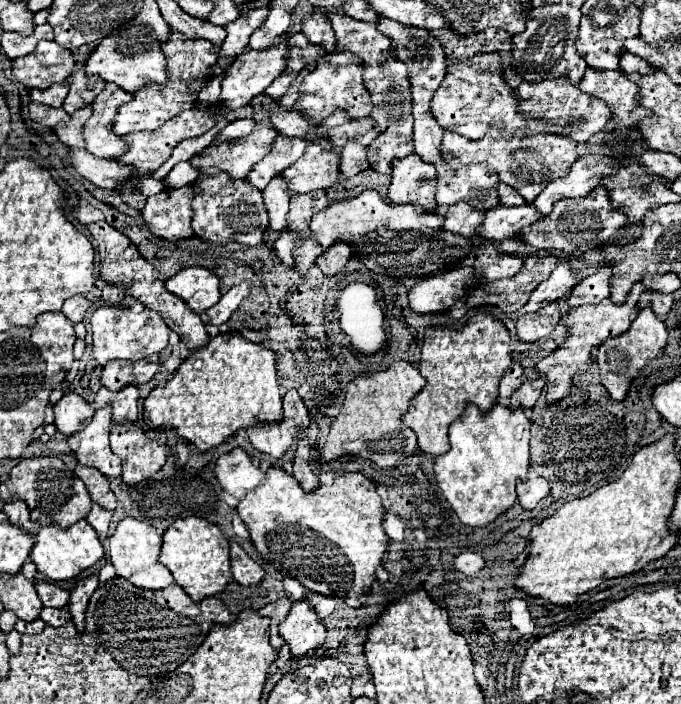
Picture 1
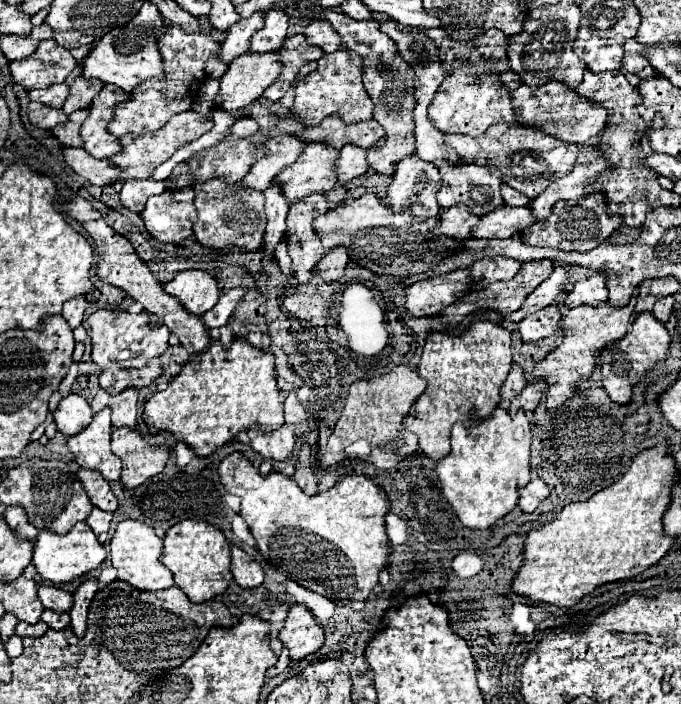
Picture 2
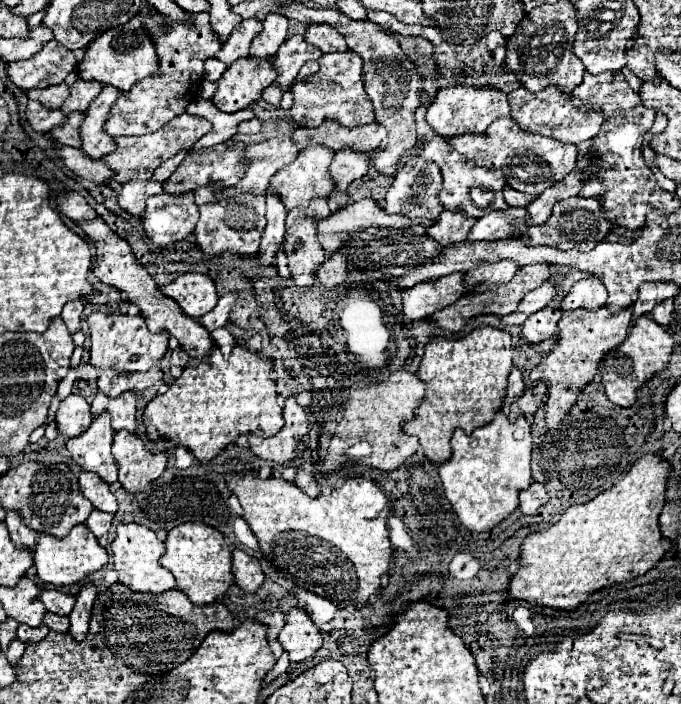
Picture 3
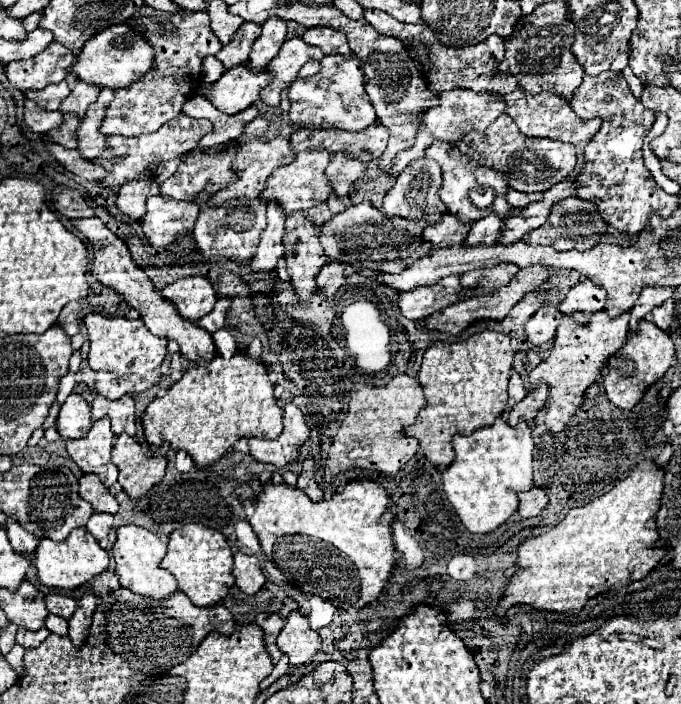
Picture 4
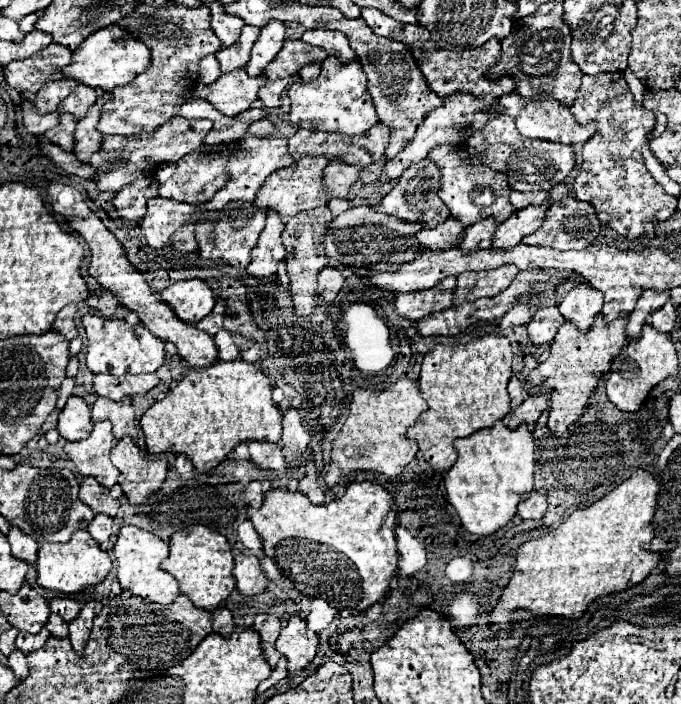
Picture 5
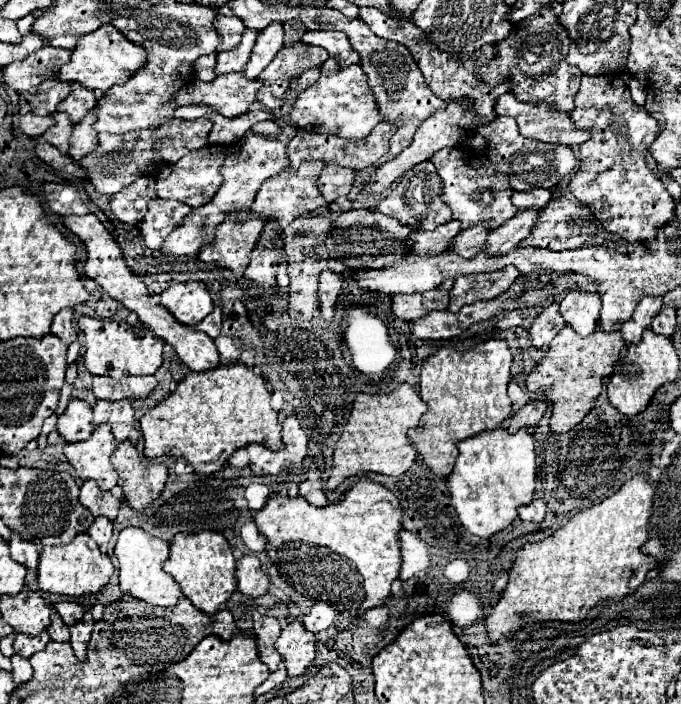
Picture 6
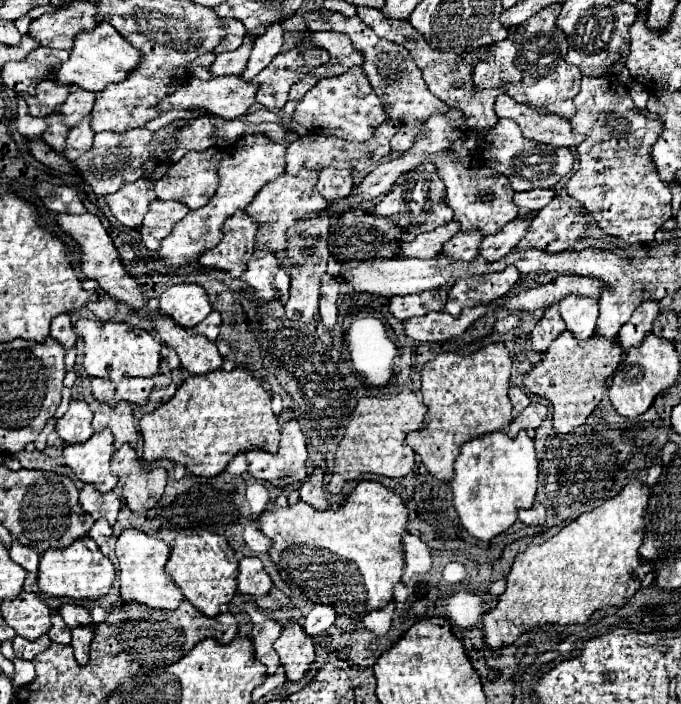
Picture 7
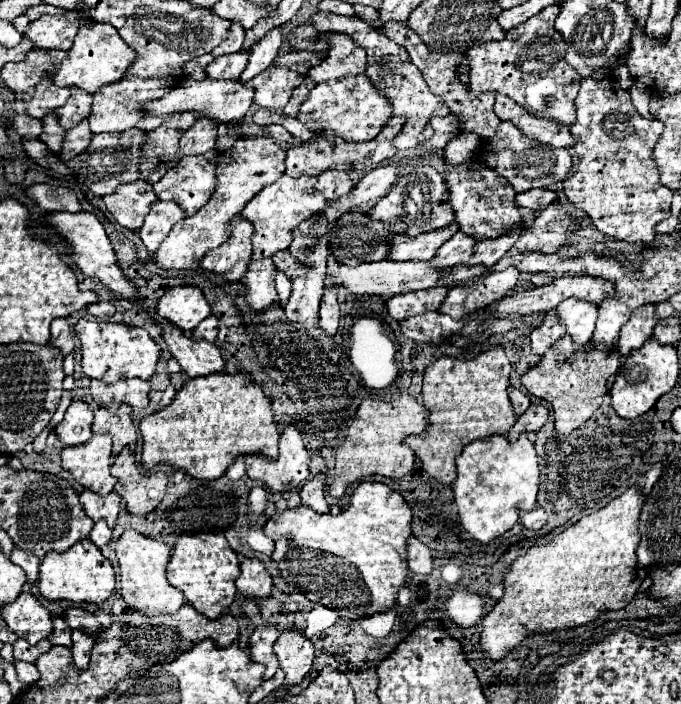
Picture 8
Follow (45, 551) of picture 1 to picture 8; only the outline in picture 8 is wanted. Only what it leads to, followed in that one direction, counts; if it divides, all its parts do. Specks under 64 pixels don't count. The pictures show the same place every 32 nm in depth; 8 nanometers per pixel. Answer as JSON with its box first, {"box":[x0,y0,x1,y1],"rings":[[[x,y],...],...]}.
{"box":[38,540,114,604],"rings":[[[82,540],[80,544],[74,544],[68,552],[62,552],[62,554],[50,552],[50,556],[46,556],[40,562],[38,588],[46,600],[102,604],[114,592],[114,568],[90,540]]]}

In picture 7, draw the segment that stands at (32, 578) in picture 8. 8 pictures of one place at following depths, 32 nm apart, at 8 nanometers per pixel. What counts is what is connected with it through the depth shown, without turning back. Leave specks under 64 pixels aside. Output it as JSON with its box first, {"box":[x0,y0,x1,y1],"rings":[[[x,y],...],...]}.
{"box":[10,540,40,574],"rings":[[[16,540],[12,542],[10,558],[12,558],[12,562],[20,564],[26,572],[32,572],[32,574],[38,572],[38,560],[40,560],[40,556],[36,552],[32,552],[32,548],[24,548],[22,544],[16,544]]]}

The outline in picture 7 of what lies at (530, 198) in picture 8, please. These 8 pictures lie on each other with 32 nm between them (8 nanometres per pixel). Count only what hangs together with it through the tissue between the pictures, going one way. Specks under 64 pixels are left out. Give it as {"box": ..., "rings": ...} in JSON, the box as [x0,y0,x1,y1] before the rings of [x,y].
{"box":[514,190,556,212],"rings":[[[528,190],[528,192],[516,192],[514,194],[514,204],[518,208],[526,208],[532,212],[542,210],[552,198],[556,196],[554,190]]]}

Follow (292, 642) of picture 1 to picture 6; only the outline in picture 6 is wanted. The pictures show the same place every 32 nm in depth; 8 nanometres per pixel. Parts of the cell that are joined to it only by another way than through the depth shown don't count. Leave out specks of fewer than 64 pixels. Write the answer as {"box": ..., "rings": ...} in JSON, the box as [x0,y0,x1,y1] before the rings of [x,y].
{"box":[274,620,316,678],"rings":[[[300,620],[288,624],[280,638],[274,642],[274,648],[286,662],[286,672],[290,678],[298,678],[306,672],[316,652],[316,638],[308,632]]]}

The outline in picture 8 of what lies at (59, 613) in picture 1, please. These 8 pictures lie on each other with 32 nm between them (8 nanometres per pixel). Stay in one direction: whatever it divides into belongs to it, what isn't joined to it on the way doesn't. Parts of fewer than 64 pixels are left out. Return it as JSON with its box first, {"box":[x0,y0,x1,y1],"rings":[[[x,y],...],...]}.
{"box":[50,618,72,648],"rings":[[[54,618],[54,634],[50,636],[50,642],[54,646],[66,646],[72,648],[72,628],[68,626],[68,622],[64,618]]]}

